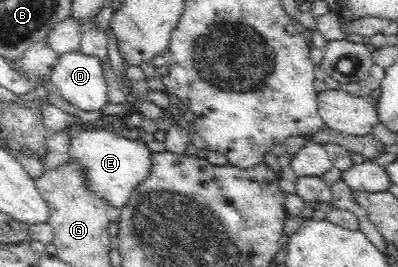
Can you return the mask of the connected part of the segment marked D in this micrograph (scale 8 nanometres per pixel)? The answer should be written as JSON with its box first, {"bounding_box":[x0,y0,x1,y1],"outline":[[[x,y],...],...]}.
{"bounding_box":[50,51,108,111],"outline":[[[80,51],[61,55],[50,79],[54,90],[82,111],[98,111],[108,103],[108,78],[95,55]]]}

